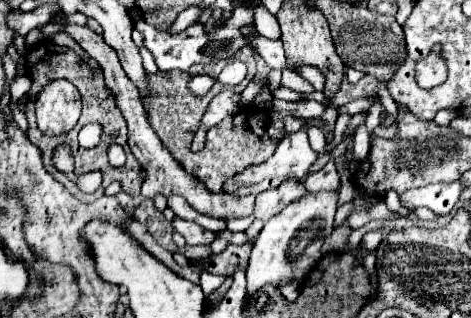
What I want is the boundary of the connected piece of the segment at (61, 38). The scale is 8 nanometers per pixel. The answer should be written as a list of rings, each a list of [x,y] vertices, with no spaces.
[[[58,32],[58,34],[54,34],[54,36],[50,36],[48,40],[52,40],[54,44],[60,44],[60,46],[68,46],[68,48],[72,48],[72,50],[76,50],[84,60],[88,60],[88,56],[82,52],[82,48],[66,34],[66,32]]]

